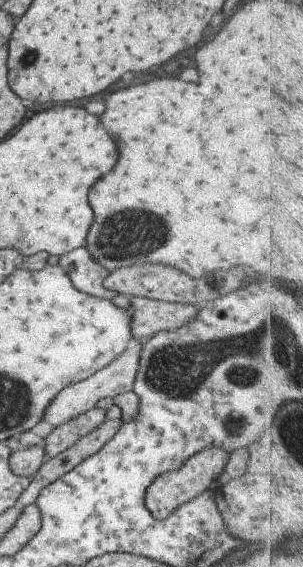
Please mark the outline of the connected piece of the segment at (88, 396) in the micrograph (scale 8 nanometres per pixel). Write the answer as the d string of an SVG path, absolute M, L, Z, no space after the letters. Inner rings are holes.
M131 339L129 345L103 369L95 372L91 377L75 383L72 386L63 388L57 395L48 403L48 406L43 410L40 421L49 423L51 427L56 428L58 425L67 423L69 420L76 418L83 412L93 408L99 397L115 397L119 393L125 393L132 389L132 385L136 376L138 364L138 355L142 348L142 341Z

